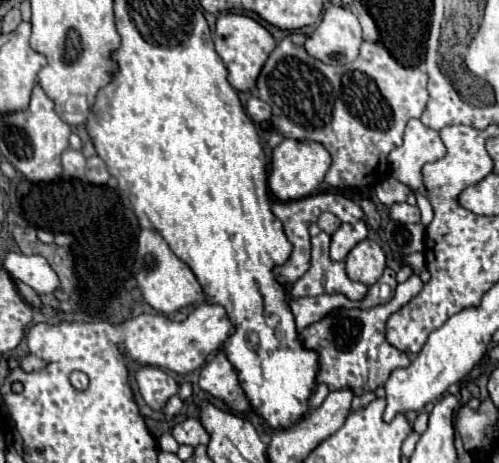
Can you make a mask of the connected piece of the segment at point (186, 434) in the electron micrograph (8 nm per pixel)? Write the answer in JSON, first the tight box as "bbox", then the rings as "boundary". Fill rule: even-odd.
{"bbox":[171,418,209,446],"boundary":[[[189,418],[181,424],[177,424],[171,430],[171,434],[179,444],[187,444],[187,446],[199,446],[199,444],[209,442],[209,434],[205,432],[205,428],[201,426],[201,422],[197,418]]]}

